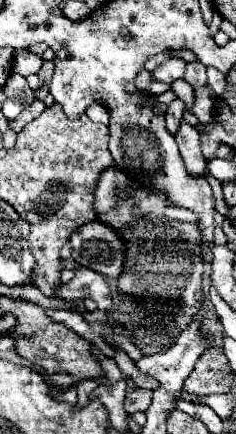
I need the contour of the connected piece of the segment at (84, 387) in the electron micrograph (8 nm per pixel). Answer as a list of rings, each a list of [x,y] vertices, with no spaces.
[[[84,380],[84,382],[80,382],[78,386],[76,386],[76,390],[78,390],[78,402],[74,404],[74,408],[82,408],[82,406],[86,406],[90,400],[88,400],[88,396],[90,396],[90,392],[96,388],[98,384],[96,384],[96,380]]]

